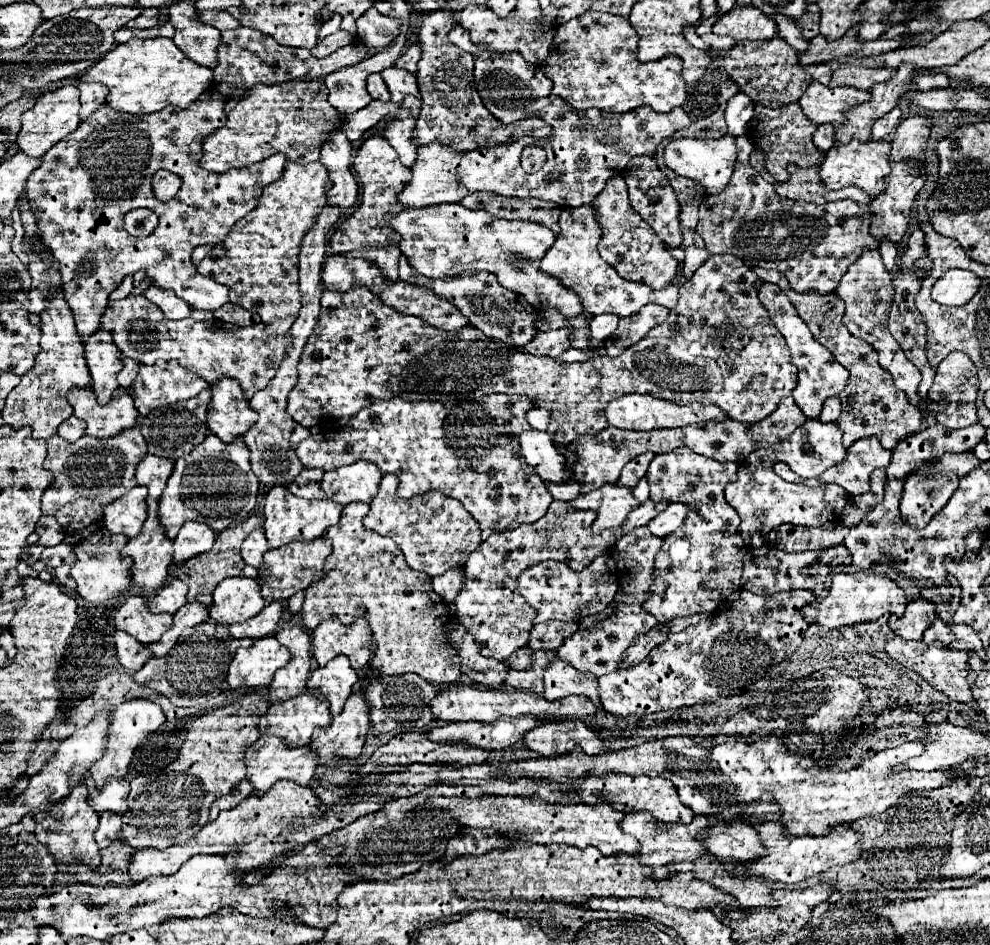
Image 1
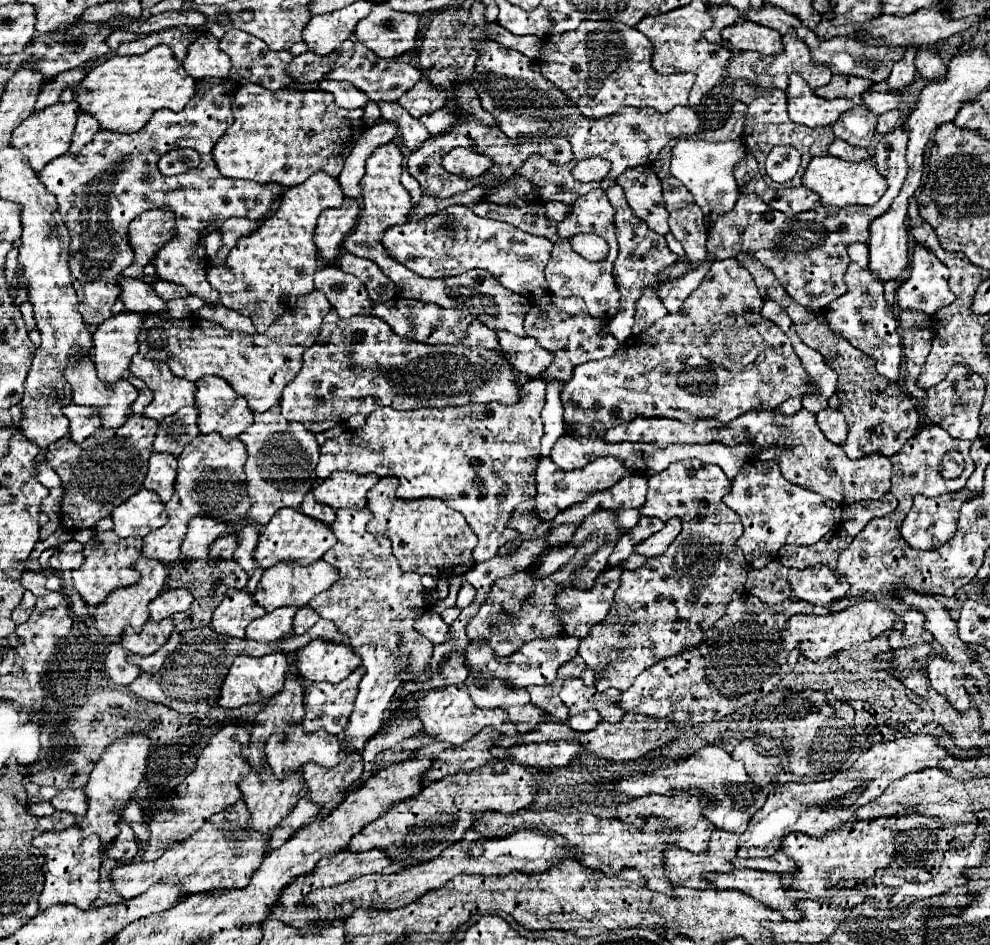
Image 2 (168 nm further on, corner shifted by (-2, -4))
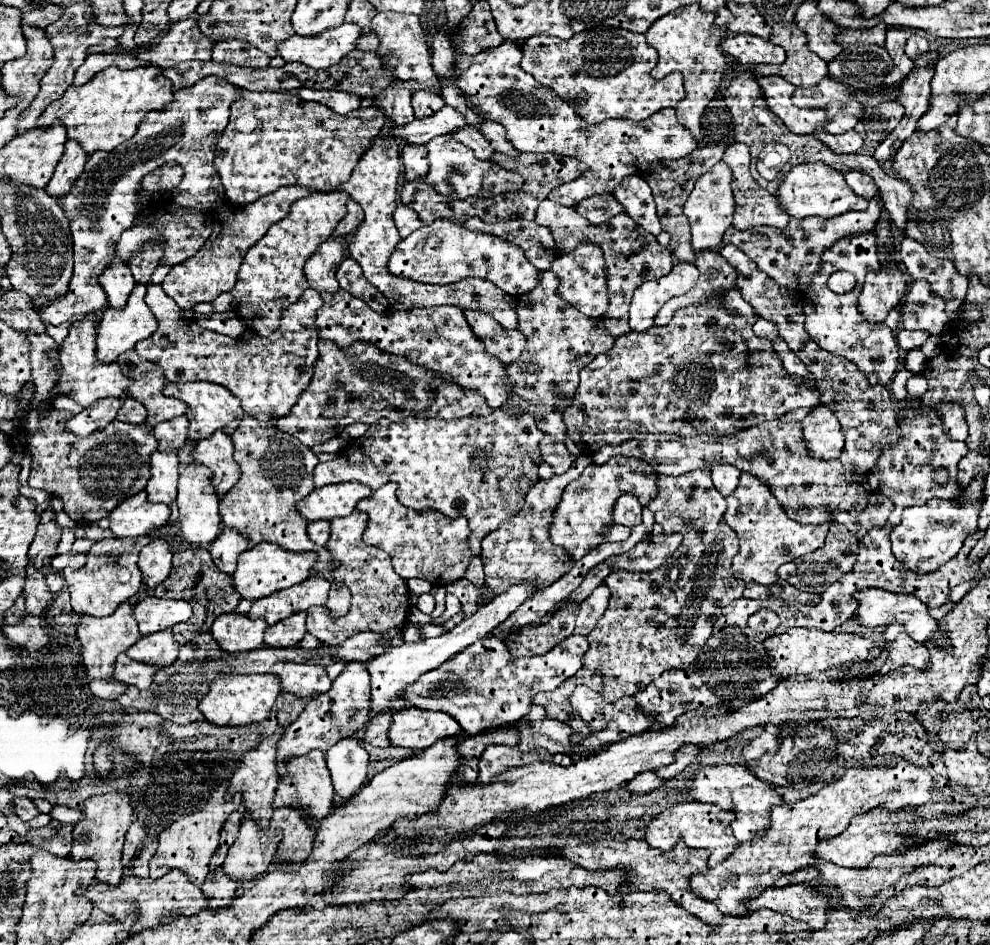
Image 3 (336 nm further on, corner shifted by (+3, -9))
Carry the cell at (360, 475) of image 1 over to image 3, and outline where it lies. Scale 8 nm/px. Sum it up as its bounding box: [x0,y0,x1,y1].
[298,482,372,520]

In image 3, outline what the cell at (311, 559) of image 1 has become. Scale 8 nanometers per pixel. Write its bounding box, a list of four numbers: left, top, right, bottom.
[250,576,330,626]

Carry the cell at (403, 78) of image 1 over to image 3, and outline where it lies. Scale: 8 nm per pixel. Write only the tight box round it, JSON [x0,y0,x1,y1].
[412,90,444,118]

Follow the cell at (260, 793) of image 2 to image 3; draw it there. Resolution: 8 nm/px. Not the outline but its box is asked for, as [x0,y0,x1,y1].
[222,816,280,882]

